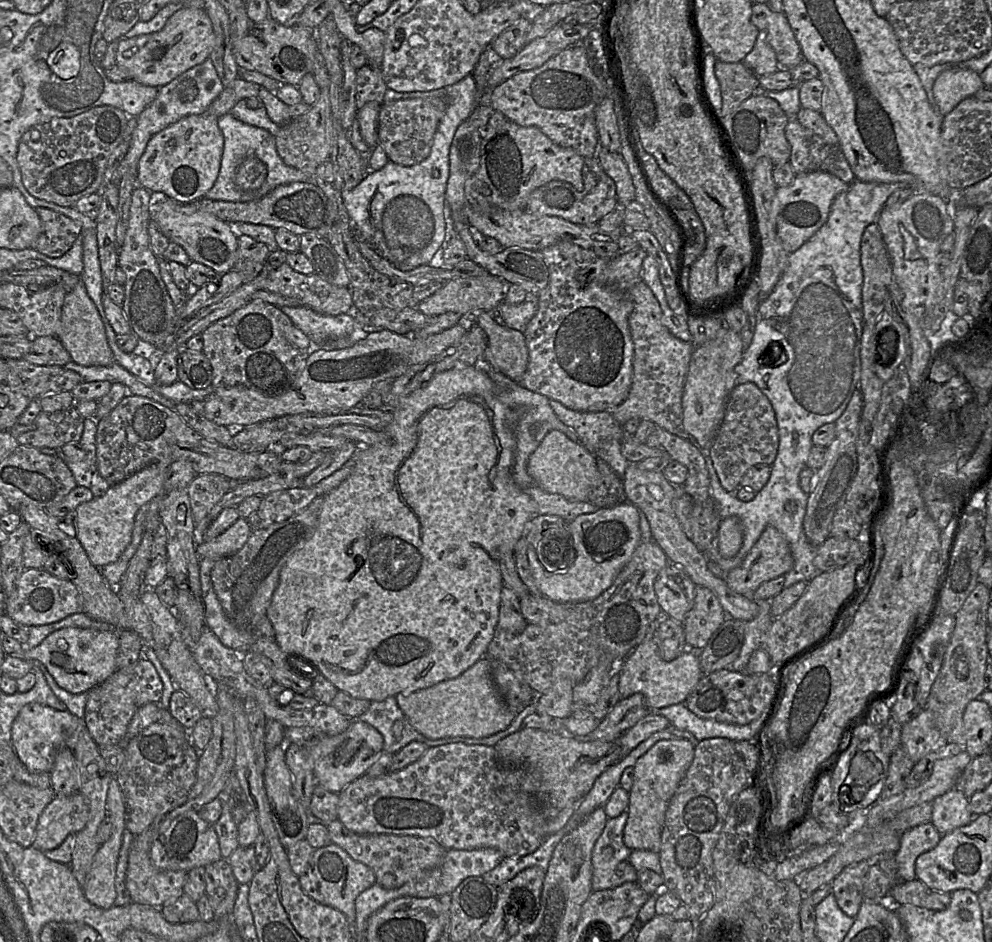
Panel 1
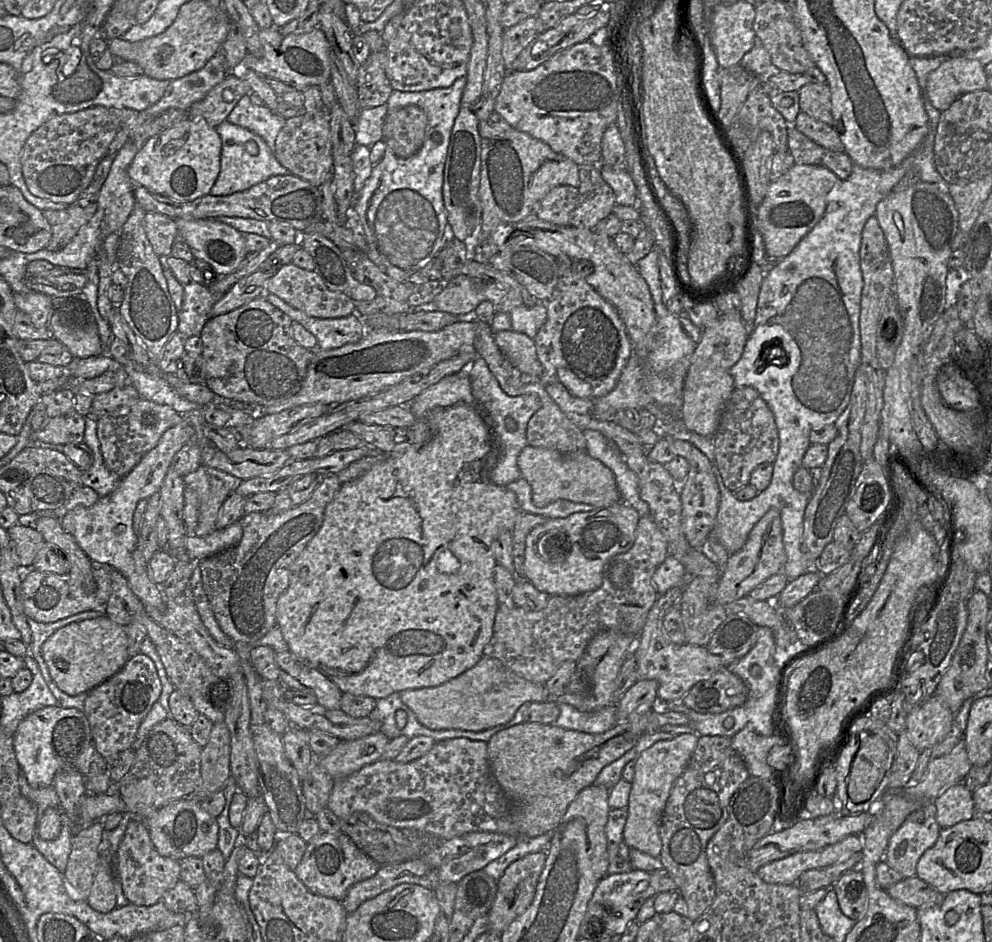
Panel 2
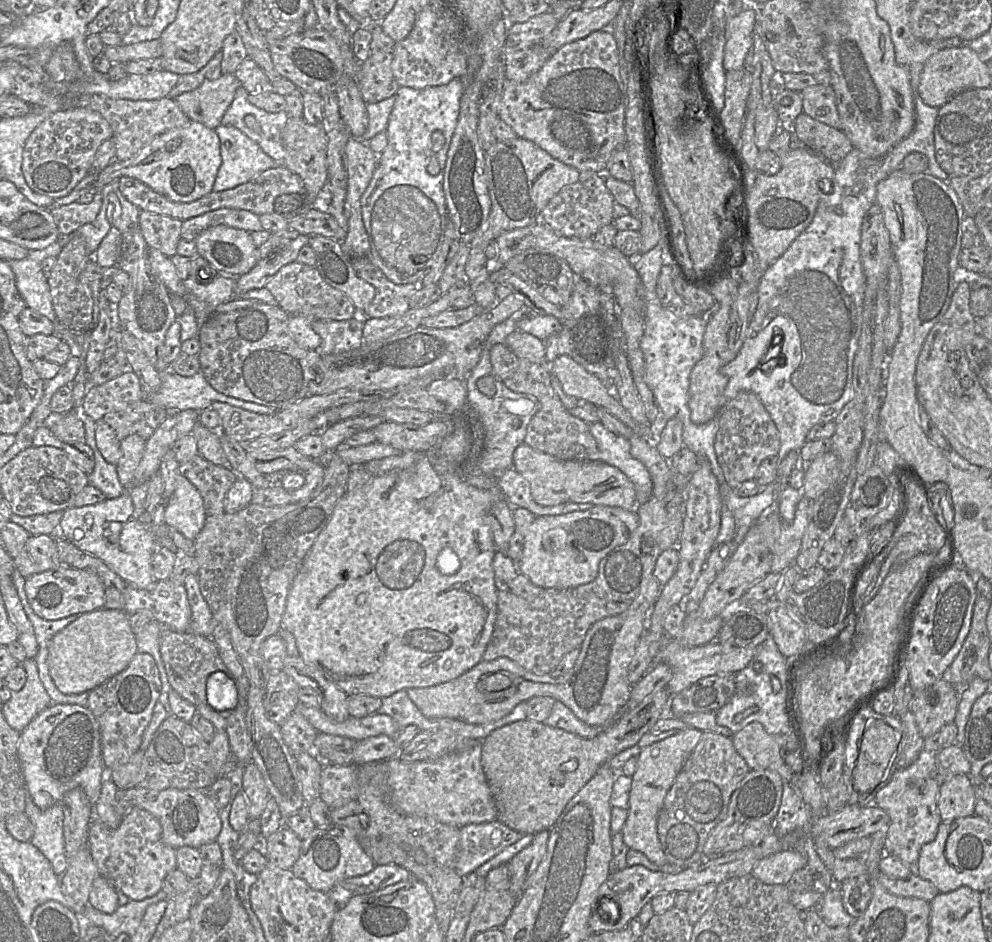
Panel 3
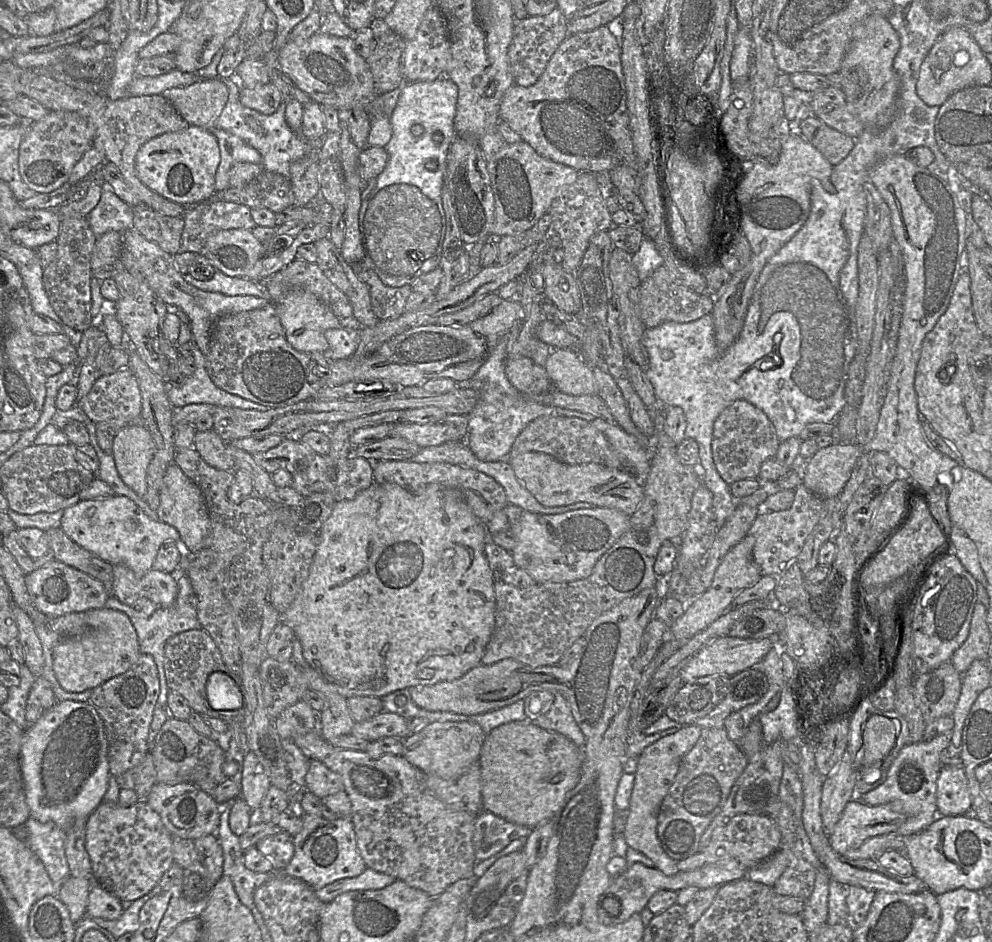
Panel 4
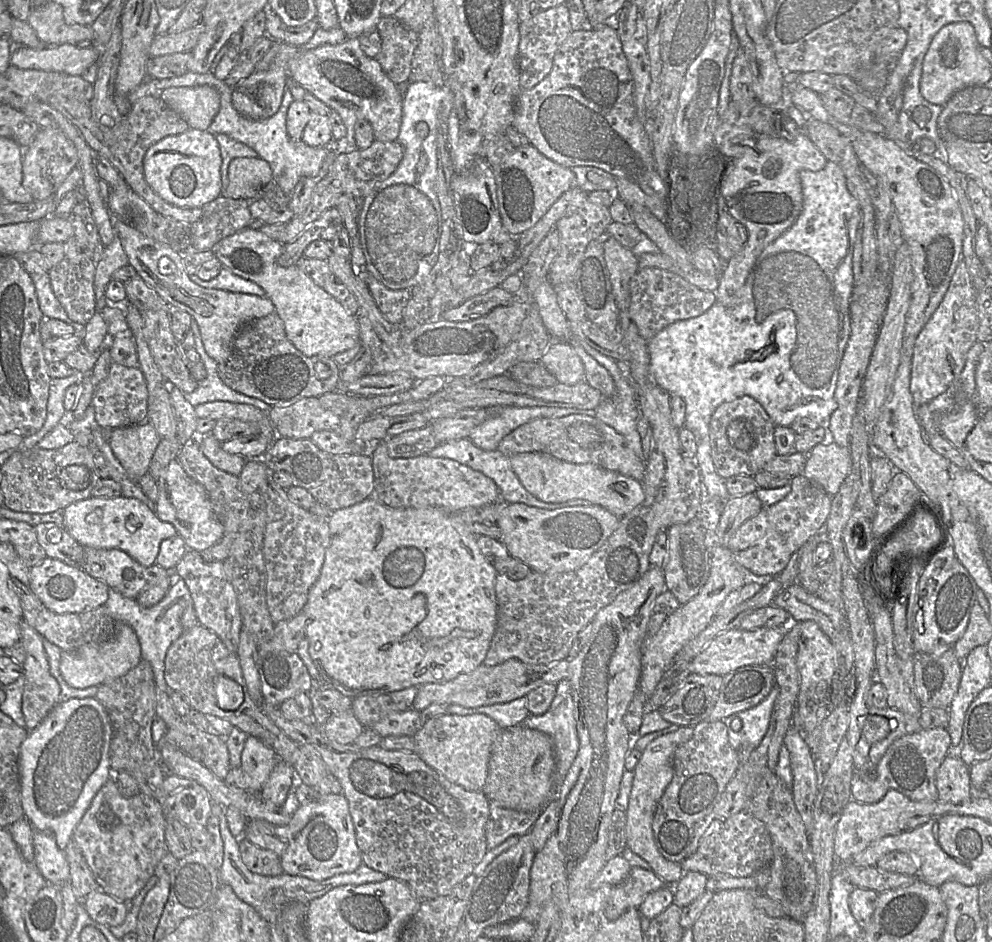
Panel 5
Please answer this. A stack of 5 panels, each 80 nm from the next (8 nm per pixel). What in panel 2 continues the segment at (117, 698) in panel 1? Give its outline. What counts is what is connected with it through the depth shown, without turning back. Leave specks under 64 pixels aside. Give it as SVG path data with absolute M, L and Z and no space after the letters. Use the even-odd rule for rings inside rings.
M141 653L131 657L122 669L88 692L84 714L90 724L96 750L104 759L132 747L139 726L161 692L162 684L154 662Z

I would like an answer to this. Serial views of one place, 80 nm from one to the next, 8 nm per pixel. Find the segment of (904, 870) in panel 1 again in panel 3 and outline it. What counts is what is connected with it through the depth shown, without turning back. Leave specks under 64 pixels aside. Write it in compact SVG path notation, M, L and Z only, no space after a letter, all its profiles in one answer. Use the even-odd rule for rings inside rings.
M922 750L918 759L909 767L897 770L890 782L875 796L874 804L890 817L886 833L884 854L897 856L918 874L917 863L923 845L934 841L942 820L937 806L939 776L937 773L938 752Z

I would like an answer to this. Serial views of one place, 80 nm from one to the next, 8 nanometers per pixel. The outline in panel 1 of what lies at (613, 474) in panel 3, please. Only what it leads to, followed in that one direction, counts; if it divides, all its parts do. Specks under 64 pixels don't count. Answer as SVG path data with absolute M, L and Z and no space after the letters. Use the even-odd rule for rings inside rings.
M551 431L545 436L531 454L527 472L545 492L561 495L571 501L589 502L589 494L602 482L597 458L580 442L571 441L560 431Z

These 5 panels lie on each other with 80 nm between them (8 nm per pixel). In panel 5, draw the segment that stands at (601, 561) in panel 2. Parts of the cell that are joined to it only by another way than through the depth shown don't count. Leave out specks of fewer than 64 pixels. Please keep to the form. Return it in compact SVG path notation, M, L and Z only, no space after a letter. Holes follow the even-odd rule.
M509 503L499 514L497 523L501 529L499 541L511 556L527 564L533 571L561 573L581 568L617 529L619 521L620 518L601 506L574 506L546 510L523 503Z

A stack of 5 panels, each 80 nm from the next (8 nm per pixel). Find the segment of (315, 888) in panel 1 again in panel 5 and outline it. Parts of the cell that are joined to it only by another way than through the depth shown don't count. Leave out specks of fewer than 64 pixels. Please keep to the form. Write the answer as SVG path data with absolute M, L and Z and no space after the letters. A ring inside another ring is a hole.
M343 793L327 794L317 801L300 804L290 822L276 826L274 834L287 843L287 849L281 856L283 874L321 881L338 874L352 873L362 864L355 828Z

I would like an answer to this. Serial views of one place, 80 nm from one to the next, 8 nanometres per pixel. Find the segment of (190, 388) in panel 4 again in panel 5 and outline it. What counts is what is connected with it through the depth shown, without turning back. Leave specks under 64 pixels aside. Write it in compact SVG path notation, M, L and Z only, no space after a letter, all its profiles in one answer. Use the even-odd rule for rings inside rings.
M193 317L190 323L190 330L194 337L193 348L199 354L207 375L202 381L198 382L198 386L193 392L184 394L186 400L193 407L206 402L225 401L252 405L267 412L271 407L267 403L231 389L220 379L217 371L218 363L205 352L198 325Z

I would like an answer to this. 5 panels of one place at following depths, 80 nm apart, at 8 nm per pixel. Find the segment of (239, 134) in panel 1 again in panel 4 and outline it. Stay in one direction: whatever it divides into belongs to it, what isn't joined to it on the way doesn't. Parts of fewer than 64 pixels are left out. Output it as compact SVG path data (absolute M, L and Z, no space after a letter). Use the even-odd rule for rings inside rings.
M213 129L212 133L218 140L221 155L220 165L216 172L217 191L230 188L230 170L234 164L239 162L263 164L261 154L241 138L222 129Z

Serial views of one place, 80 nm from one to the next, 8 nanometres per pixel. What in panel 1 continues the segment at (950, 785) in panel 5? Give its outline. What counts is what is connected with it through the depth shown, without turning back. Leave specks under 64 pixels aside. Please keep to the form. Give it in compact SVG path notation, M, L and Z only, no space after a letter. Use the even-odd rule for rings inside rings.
M956 788L936 797L931 804L931 823L941 835L966 826L973 820L969 798Z

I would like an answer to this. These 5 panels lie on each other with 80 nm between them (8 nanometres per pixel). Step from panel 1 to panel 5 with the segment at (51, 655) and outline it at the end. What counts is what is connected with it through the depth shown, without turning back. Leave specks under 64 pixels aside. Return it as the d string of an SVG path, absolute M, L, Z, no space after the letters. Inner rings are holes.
M116 622L114 635L110 639L87 643L72 651L62 651L60 672L65 682L73 688L98 687L102 683L126 674L141 659L141 647L134 629L124 622Z

